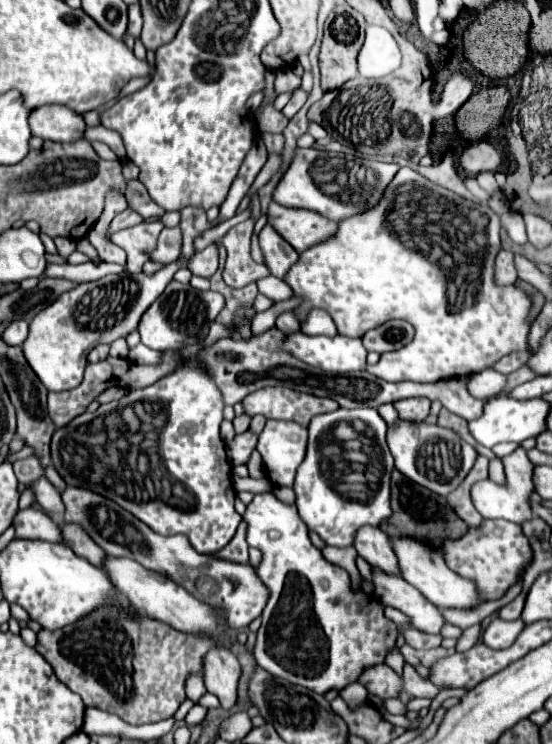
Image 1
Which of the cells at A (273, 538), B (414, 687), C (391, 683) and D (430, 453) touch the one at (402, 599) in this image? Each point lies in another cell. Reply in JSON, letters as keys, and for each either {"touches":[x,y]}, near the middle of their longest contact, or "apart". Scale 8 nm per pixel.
{"A":{"touches":[378,600]},"B":"apart","C":"apart","D":"apart"}

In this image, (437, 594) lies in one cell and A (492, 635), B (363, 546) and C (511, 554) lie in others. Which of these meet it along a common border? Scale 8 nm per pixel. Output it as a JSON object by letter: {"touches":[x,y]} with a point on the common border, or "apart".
{"A":"apart","B":{"touches":[395,556]},"C":{"touches":[461,575]}}

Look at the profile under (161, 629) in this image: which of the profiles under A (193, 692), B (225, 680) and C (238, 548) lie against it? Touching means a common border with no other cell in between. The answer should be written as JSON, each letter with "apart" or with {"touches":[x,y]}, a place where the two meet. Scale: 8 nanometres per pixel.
{"A":{"touches":[185,679]},"B":{"touches":[203,657]},"C":"apart"}

